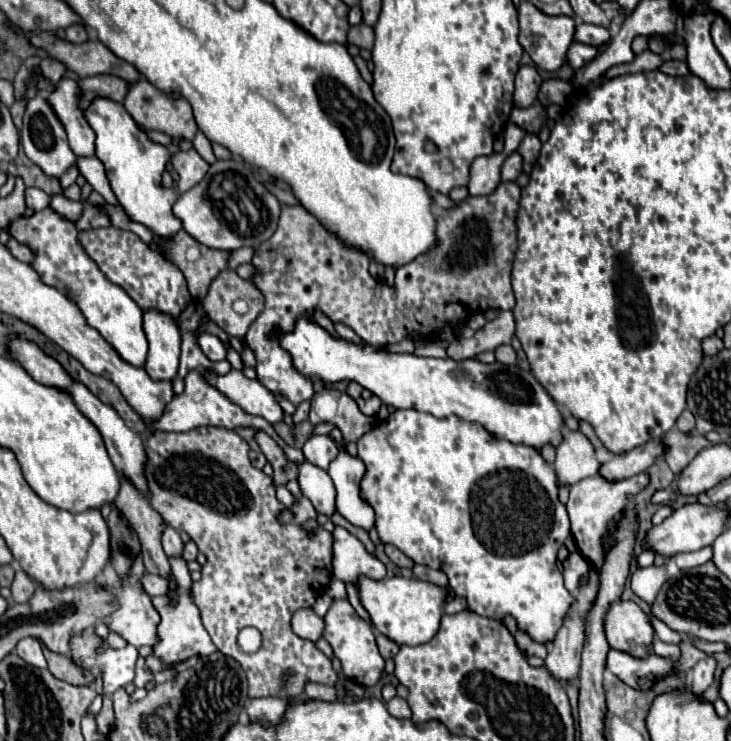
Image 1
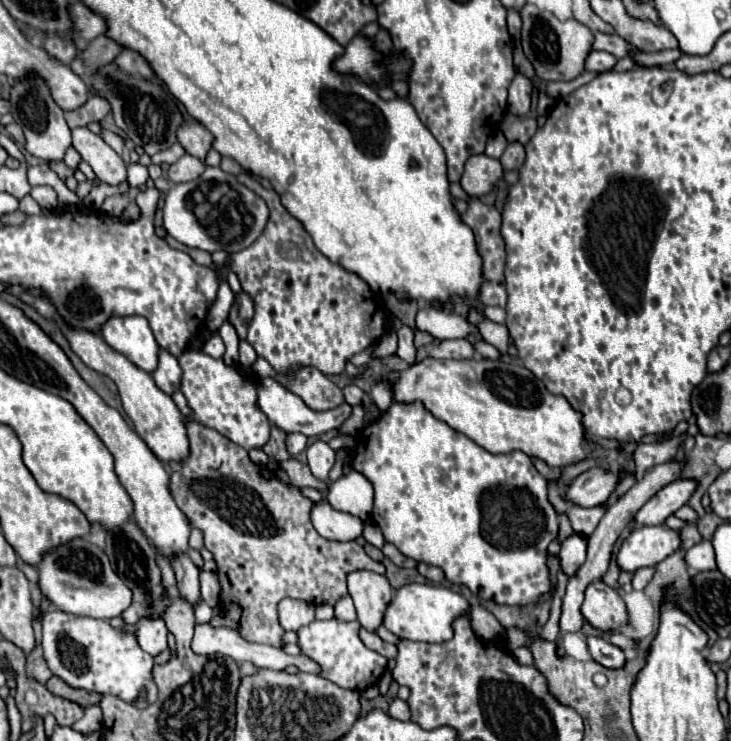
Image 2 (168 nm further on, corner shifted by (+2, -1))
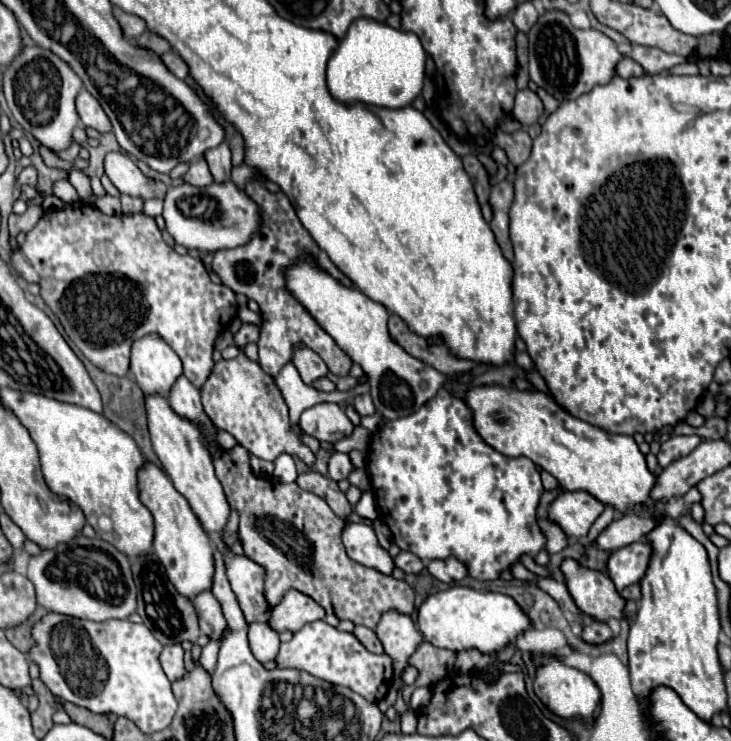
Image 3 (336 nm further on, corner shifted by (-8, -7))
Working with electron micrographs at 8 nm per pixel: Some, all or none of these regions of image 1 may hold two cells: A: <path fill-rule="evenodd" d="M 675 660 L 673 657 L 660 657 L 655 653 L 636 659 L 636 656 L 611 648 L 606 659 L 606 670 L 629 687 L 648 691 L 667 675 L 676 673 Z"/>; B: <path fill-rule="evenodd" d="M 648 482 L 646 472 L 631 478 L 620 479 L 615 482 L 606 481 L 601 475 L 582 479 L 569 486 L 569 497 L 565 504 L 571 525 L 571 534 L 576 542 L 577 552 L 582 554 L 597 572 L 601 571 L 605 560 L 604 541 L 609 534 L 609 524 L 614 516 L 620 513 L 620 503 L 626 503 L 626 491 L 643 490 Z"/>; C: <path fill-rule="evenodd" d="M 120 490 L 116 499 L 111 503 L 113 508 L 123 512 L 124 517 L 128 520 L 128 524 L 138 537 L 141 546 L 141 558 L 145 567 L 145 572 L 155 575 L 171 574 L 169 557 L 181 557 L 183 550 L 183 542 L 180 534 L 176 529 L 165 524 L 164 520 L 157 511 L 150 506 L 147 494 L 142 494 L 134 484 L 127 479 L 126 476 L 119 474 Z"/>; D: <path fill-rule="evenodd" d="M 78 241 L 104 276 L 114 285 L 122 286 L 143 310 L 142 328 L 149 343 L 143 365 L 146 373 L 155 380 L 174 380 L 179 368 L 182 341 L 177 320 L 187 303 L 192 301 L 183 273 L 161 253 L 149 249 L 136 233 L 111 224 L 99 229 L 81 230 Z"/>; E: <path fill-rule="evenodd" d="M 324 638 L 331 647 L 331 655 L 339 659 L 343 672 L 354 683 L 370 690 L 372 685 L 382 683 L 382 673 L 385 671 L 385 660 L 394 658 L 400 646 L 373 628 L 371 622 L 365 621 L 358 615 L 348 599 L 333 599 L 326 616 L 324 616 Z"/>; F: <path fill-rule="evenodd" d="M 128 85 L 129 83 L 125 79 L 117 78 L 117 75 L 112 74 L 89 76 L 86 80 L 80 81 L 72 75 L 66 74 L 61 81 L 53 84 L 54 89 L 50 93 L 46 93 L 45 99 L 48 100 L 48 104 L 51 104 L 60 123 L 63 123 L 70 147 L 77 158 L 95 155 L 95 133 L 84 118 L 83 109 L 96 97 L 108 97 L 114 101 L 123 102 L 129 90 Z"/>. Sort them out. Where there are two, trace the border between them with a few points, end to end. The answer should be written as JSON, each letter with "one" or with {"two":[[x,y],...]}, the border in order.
{"A":"one","B":"one","C":{"two":[[165,524],[161,530],[160,544],[163,551],[169,556]]},"D":{"two":[[143,310],[156,309],[162,313],[168,313],[176,320]]},"E":{"two":[[375,630],[376,646],[379,653],[385,659]]},"F":{"two":[[79,81],[77,90],[78,103],[82,110]]}}

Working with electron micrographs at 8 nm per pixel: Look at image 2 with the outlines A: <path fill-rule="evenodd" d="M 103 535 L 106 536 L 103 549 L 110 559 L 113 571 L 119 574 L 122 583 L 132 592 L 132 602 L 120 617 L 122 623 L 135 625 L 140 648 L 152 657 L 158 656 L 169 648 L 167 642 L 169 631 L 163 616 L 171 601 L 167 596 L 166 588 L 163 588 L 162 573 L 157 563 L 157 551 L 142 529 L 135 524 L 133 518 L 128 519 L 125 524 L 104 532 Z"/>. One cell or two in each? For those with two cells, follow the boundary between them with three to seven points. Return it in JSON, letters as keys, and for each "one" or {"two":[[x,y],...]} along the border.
{"A":{"two":[[162,619],[142,617],[135,625]]}}

